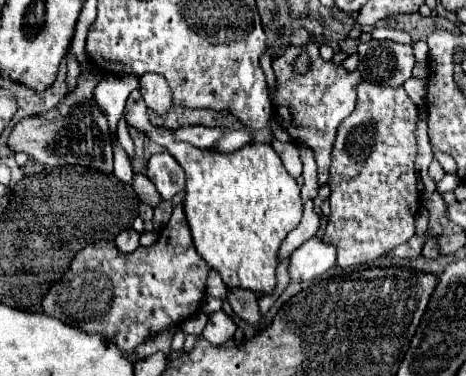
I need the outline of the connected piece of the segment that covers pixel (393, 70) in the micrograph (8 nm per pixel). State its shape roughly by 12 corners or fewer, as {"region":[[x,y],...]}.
{"region":[[410,44],[358,46],[364,82],[402,86],[416,64]]}

